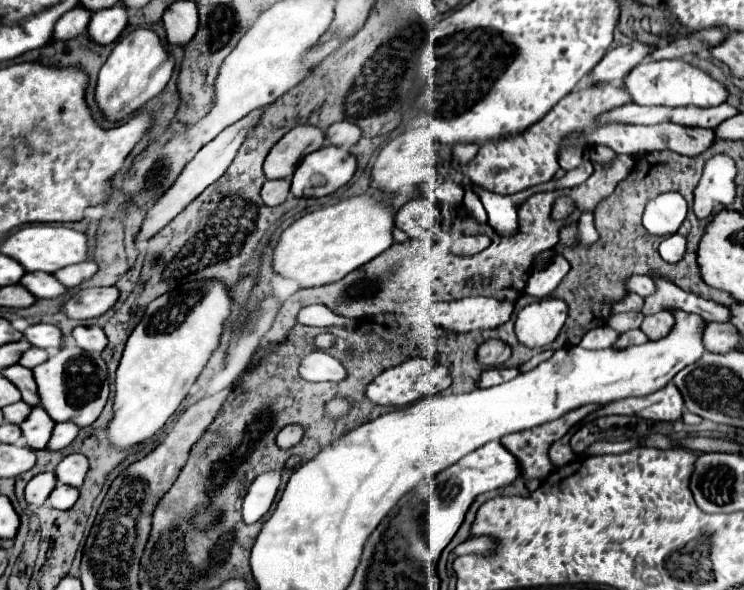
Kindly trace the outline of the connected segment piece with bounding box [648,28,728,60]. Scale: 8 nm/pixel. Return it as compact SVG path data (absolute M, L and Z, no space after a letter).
M712 28L712 30L704 30L704 32L696 32L696 34L688 34L686 38L680 38L668 46L656 48L656 52L650 52L648 58L652 60L662 60L662 58L682 58L686 54L704 54L708 52L712 46L720 44L728 34Z

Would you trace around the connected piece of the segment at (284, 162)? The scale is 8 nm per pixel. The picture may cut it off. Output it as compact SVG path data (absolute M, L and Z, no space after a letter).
M296 126L288 134L284 134L270 150L264 160L264 174L268 180L276 178L292 178L300 160L324 146L324 132L318 126Z

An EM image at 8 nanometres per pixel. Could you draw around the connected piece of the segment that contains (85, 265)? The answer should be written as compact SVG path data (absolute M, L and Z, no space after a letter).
M86 260L86 262L80 262L80 264L72 264L72 266L64 266L60 270L54 272L54 276L68 288L72 286L78 286L82 284L84 280L92 278L96 274L96 264L92 260Z

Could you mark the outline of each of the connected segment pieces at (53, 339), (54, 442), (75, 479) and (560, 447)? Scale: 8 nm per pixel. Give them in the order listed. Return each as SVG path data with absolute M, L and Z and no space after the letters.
M32 324L24 330L24 338L38 348L60 348L62 346L62 332L52 324Z
M72 422L56 424L54 430L52 430L52 436L48 440L46 450L62 450L62 448L66 448L76 438L78 432L80 432L80 428L76 424L72 424Z
M84 454L66 456L54 470L60 484L68 484L68 486L76 486L76 488L82 486L86 472L88 472L88 460Z
M560 442L552 444L552 448L548 450L548 456L550 456L550 460L552 460L552 464L556 468L558 466L566 466L568 462L574 460L574 452L570 448L564 448L564 444L560 444Z

